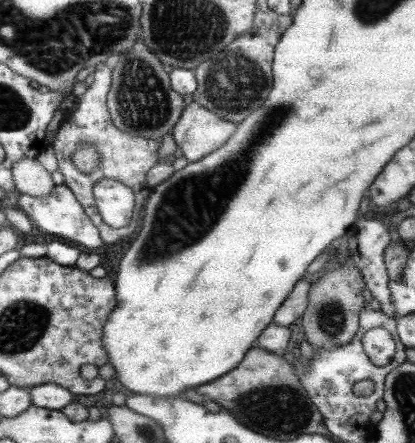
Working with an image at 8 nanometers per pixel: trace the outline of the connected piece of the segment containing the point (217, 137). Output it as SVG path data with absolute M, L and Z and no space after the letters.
M192 102L188 108L185 106L171 134L184 158L194 163L220 149L235 134L236 126L236 123Z

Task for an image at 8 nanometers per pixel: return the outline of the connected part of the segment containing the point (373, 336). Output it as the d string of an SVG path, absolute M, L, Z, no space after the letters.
M376 327L366 332L362 337L362 348L376 367L390 364L396 351L394 339L384 327Z

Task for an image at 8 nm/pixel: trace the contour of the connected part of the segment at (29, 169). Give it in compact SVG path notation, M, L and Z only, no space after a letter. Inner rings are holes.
M37 158L18 162L18 165L14 166L14 174L21 195L50 196L57 187L52 172L48 172Z

